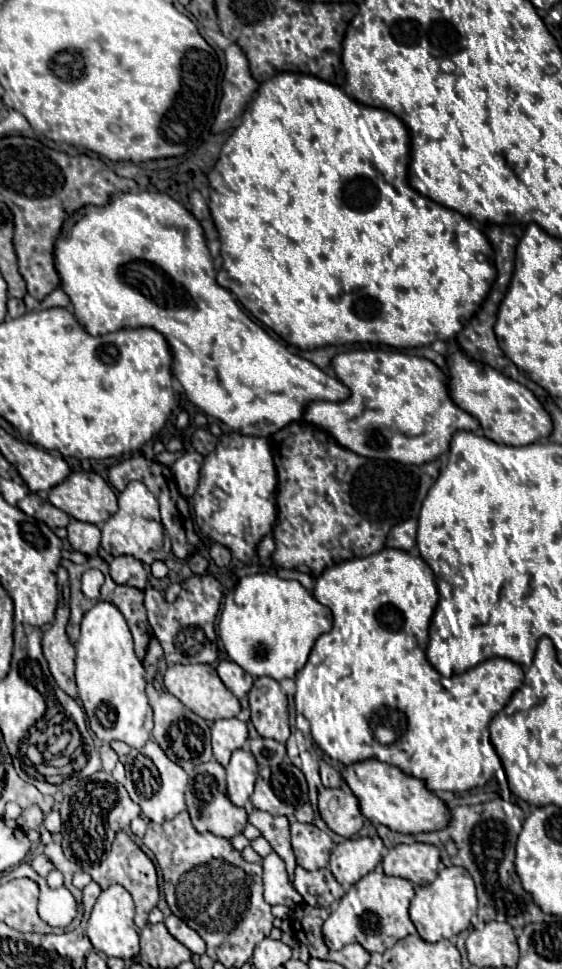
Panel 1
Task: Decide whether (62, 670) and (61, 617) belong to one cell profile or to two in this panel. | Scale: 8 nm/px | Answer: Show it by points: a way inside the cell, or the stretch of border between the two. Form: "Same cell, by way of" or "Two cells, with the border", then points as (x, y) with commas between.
Same cell, by way of (59, 644)

